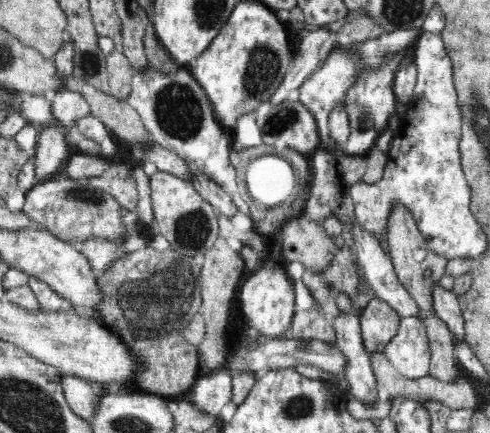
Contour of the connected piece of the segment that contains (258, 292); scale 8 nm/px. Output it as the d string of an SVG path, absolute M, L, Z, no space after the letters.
M265 262L255 272L250 272L241 286L239 302L247 316L247 325L257 334L269 339L288 337L295 306L294 283L287 274L284 264Z

